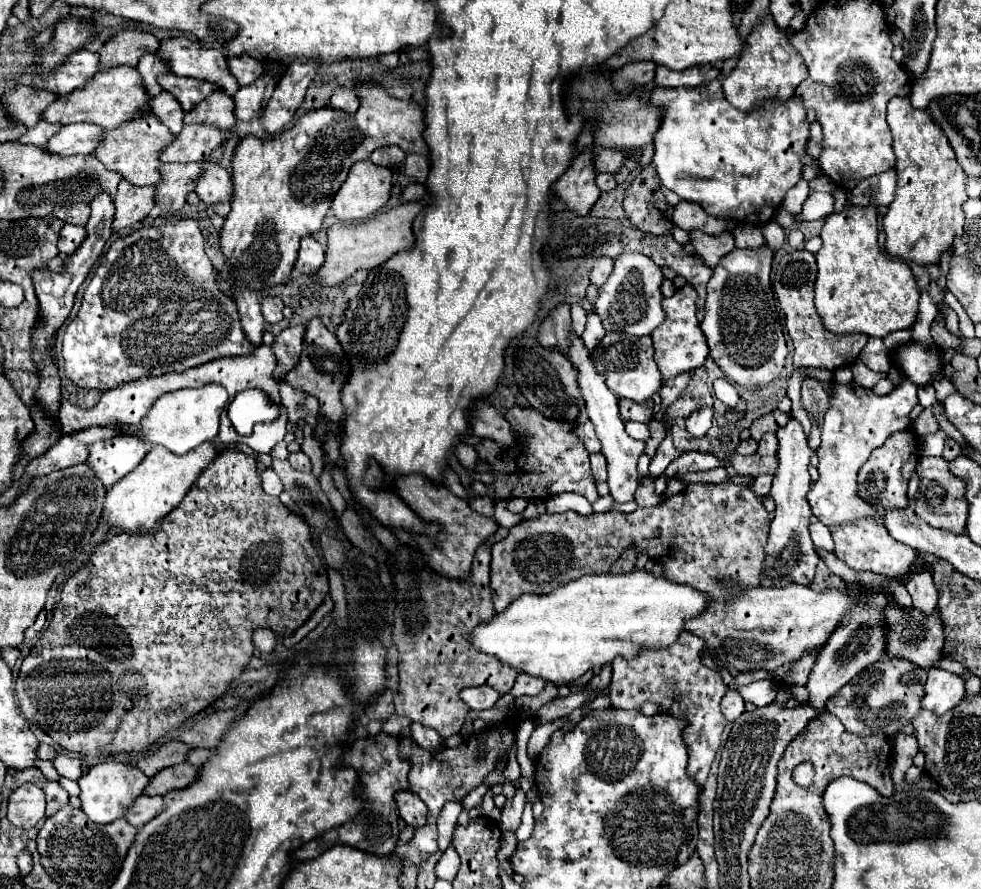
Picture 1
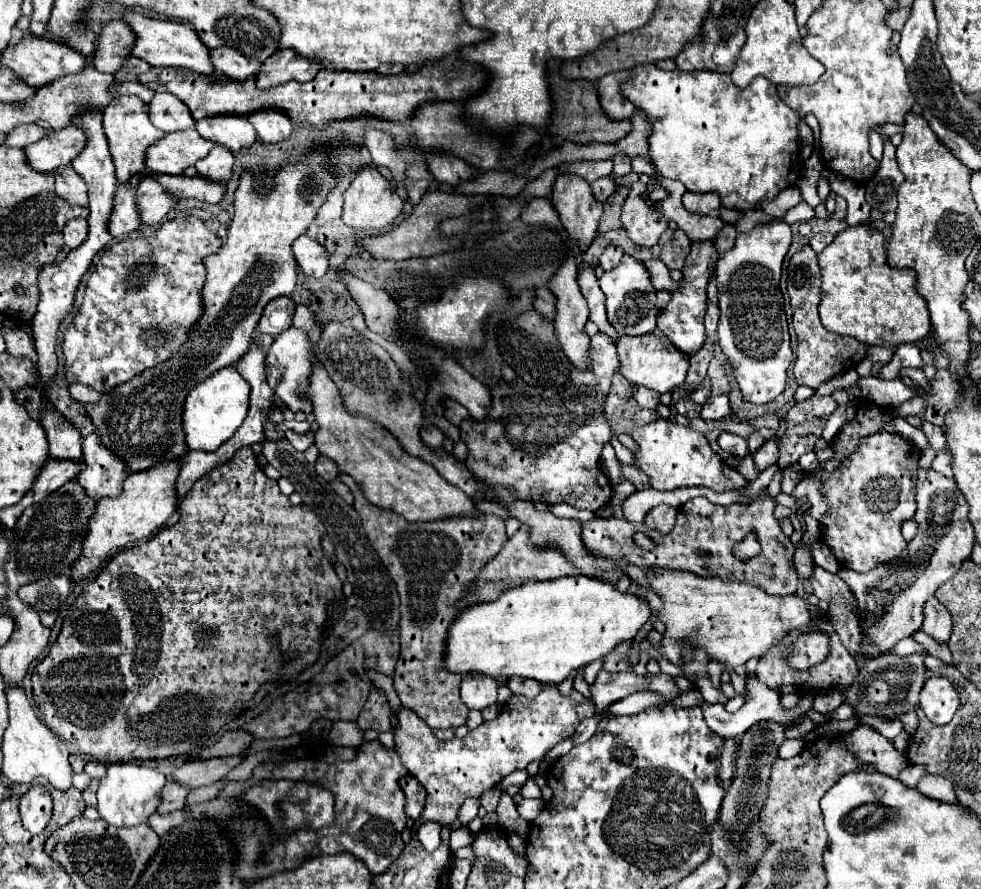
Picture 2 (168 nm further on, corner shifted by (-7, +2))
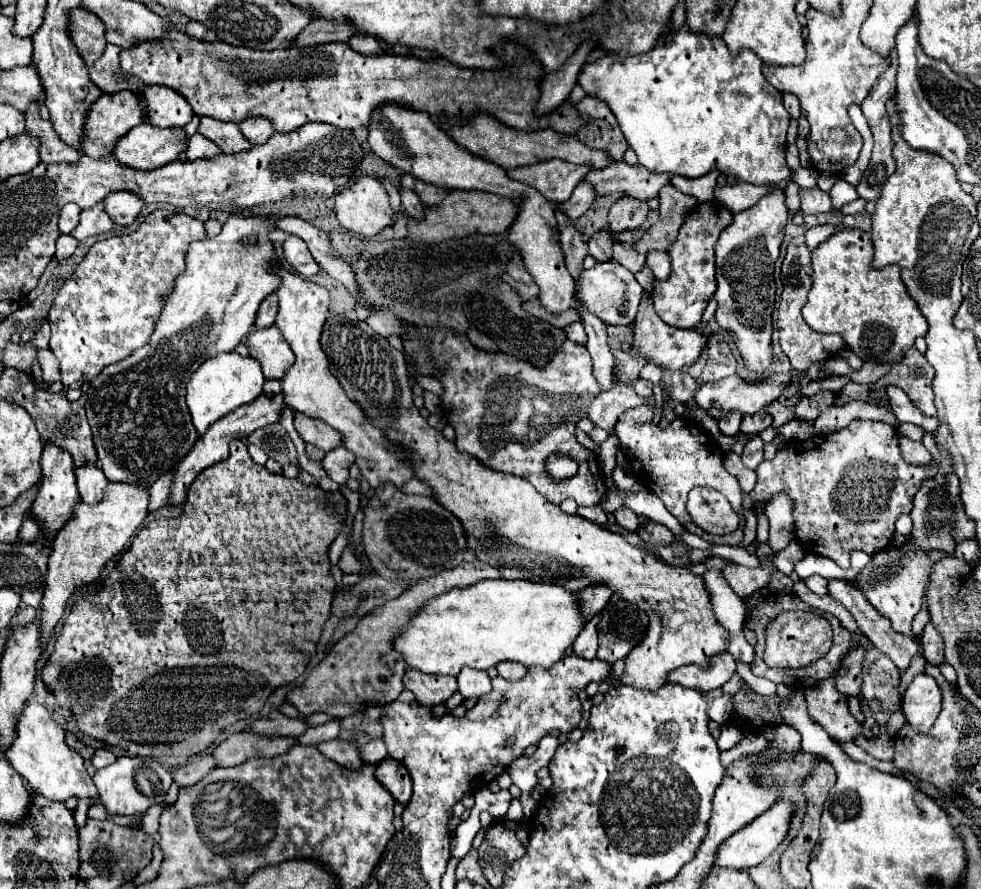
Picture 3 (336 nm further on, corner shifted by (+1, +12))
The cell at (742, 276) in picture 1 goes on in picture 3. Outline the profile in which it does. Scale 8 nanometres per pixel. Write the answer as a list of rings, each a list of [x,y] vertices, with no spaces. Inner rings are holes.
[[[769,189],[753,207],[737,213],[733,223],[723,229],[715,245],[717,257],[717,323],[727,329],[743,355],[745,365],[763,375],[771,357],[771,313],[775,305],[775,279],[773,267],[779,257],[779,247],[785,235],[785,225],[789,219],[789,209],[785,205],[783,189]]]

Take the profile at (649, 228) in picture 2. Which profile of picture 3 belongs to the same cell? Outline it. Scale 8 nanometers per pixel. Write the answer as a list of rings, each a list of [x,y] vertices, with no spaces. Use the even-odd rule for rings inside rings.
[[[623,197],[609,211],[609,231],[617,235],[623,231],[637,229],[643,225],[647,215],[649,215],[649,207],[645,201]]]

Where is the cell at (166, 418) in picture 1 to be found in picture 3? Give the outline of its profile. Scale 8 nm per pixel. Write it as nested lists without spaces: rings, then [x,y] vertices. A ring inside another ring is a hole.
[[[217,353],[201,363],[201,367],[191,375],[187,383],[187,407],[193,417],[193,425],[199,435],[207,431],[209,425],[235,411],[241,405],[255,401],[263,393],[265,377],[261,365],[253,357],[241,357],[239,353]]]

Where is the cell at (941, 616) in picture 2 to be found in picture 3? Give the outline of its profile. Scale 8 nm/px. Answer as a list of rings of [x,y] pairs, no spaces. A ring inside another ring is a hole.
[[[931,623],[923,629],[923,653],[925,659],[931,665],[941,665],[943,663],[943,639],[939,635],[939,631],[935,631],[935,627],[931,627]]]

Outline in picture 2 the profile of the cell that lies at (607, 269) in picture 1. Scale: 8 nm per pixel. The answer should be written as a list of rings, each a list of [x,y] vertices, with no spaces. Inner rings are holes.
[[[609,245],[609,247],[603,251],[603,255],[599,257],[599,265],[601,265],[605,271],[611,271],[613,267],[619,265],[621,257],[623,257],[623,249],[621,249],[621,247],[615,247],[615,245]]]

